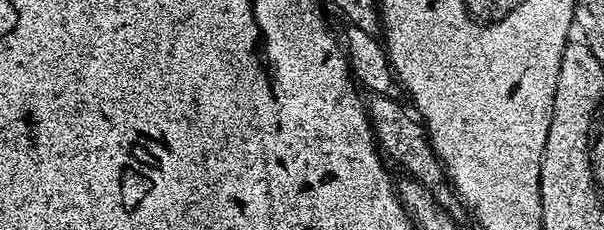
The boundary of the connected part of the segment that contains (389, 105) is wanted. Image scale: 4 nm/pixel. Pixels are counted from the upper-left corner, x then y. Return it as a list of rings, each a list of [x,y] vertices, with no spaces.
[[[371,93],[366,100],[368,107],[368,118],[372,126],[373,134],[376,136],[379,149],[385,154],[390,154],[400,163],[404,164],[405,170],[411,177],[421,181],[423,185],[429,187],[438,197],[438,201],[450,208],[455,204],[455,195],[451,189],[445,185],[446,175],[440,163],[440,158],[432,148],[429,140],[428,130],[423,123],[410,110],[409,112],[401,105],[399,99],[394,99]]]

